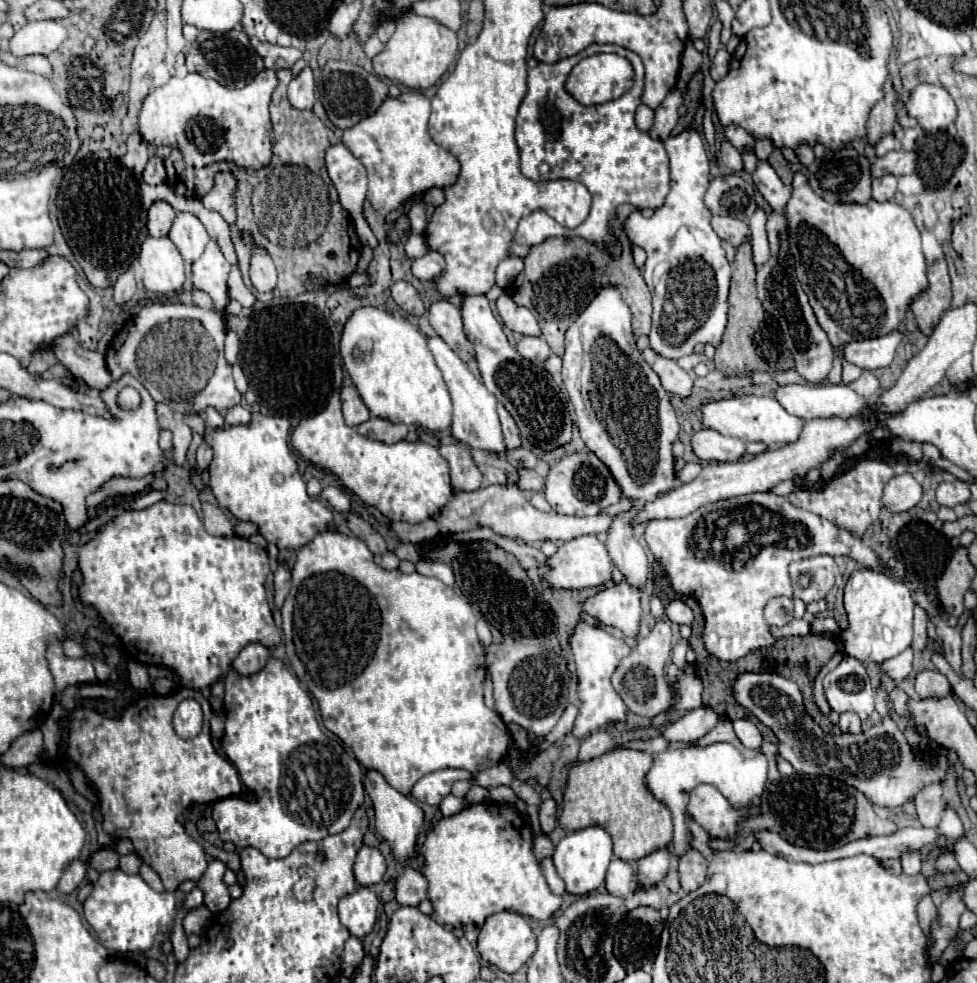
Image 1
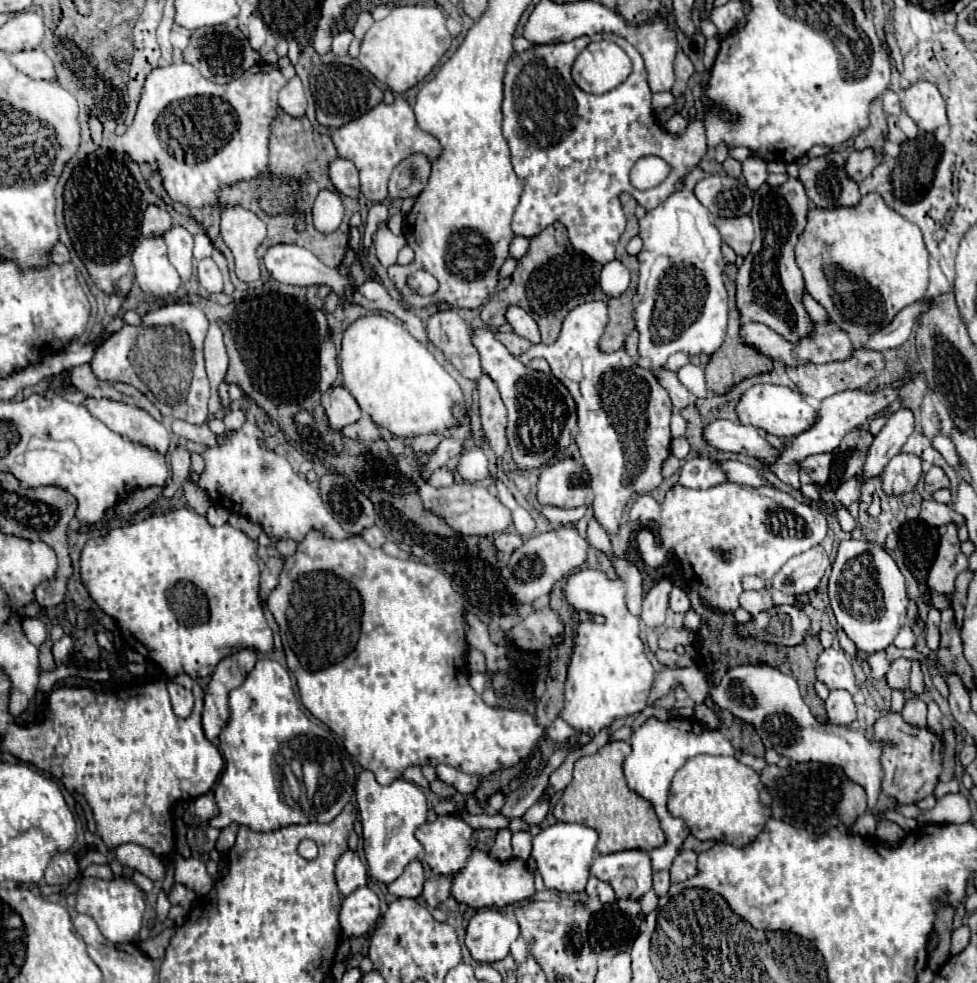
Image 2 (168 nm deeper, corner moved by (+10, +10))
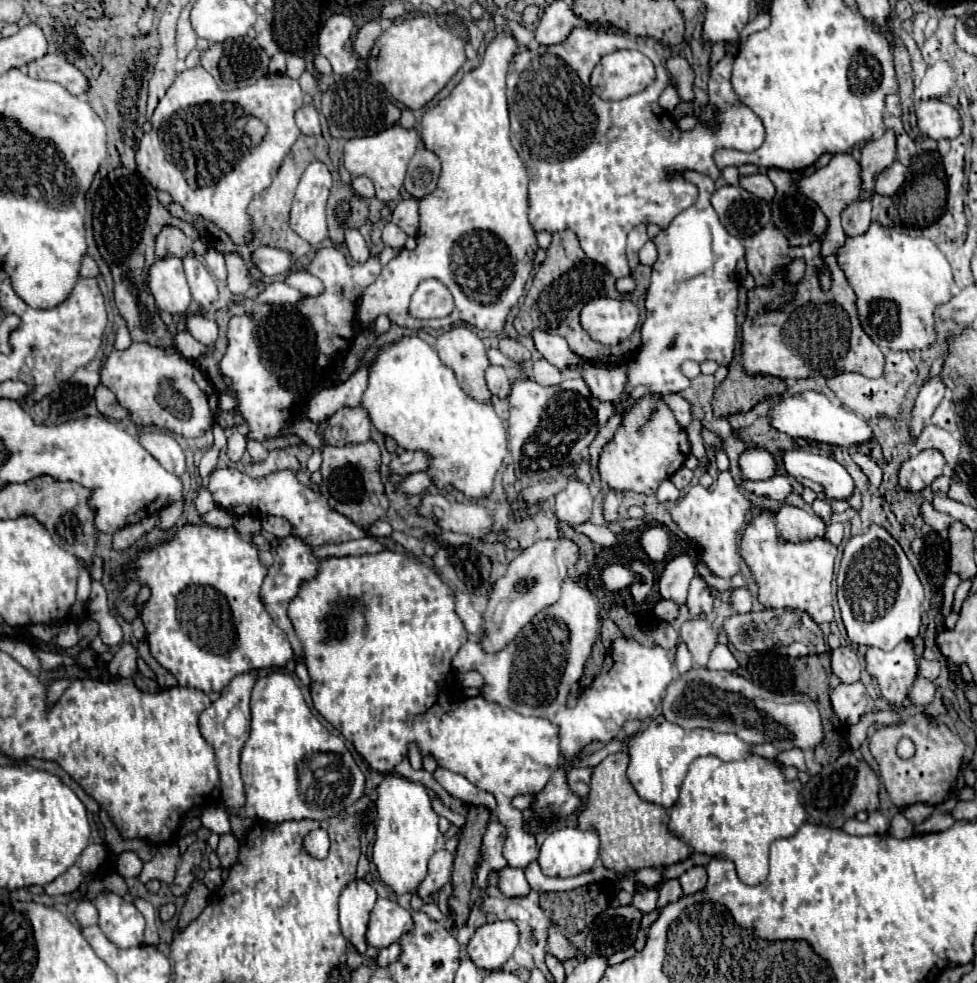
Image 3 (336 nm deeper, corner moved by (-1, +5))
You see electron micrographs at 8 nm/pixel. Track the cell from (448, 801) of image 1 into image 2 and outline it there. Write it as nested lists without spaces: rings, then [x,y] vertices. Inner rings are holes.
[[[409,767],[409,769],[403,773],[403,777],[405,777],[407,781],[423,787],[423,789],[429,789],[429,781],[423,777],[423,773],[421,773],[419,767]]]

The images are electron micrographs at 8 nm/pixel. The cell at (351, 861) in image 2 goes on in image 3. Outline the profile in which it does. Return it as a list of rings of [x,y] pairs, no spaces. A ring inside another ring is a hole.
[[[352,880],[340,896],[340,928],[348,946],[360,954],[366,952],[368,918],[376,902],[376,890],[364,880]]]

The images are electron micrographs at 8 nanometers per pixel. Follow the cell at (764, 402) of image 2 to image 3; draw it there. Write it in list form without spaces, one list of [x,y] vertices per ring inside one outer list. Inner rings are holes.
[[[802,392],[792,398],[780,398],[770,418],[776,430],[792,438],[806,438],[806,440],[814,440],[830,446],[856,446],[874,438],[870,424],[862,416],[858,416],[856,412],[844,410],[842,406],[836,406],[824,394],[818,394],[818,392]]]

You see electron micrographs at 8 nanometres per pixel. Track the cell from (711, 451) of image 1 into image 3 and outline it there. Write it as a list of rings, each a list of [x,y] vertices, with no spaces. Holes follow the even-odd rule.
[[[788,450],[782,454],[788,476],[802,482],[814,492],[824,492],[826,498],[848,500],[856,486],[848,470],[834,460],[834,456],[812,454],[802,450]]]

